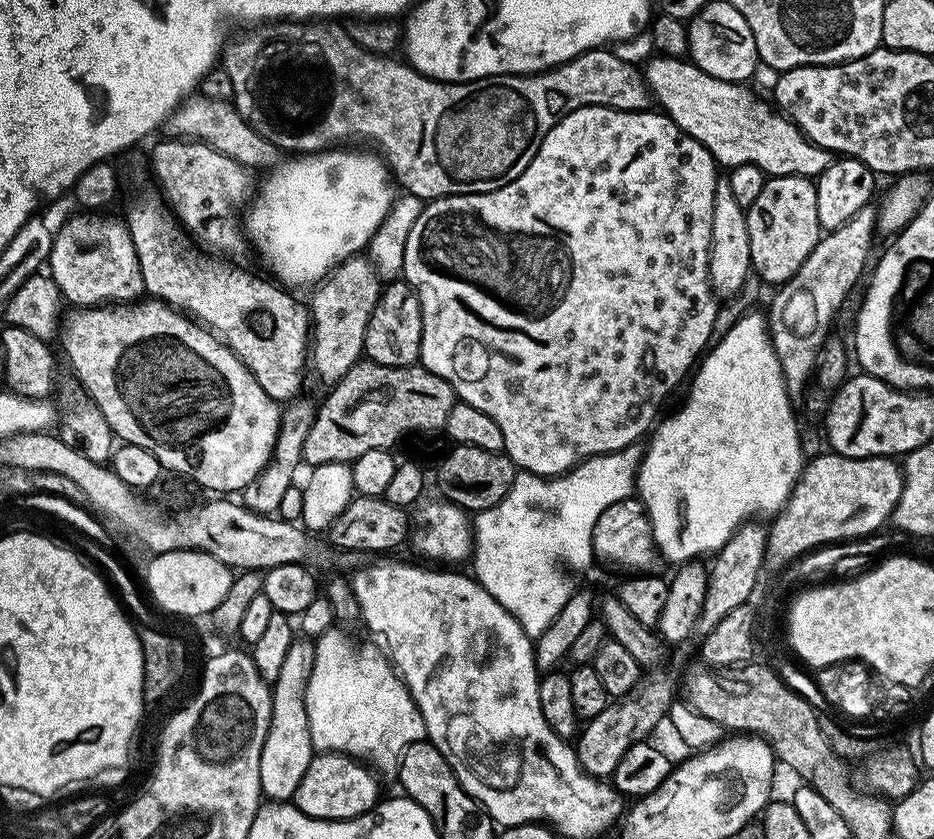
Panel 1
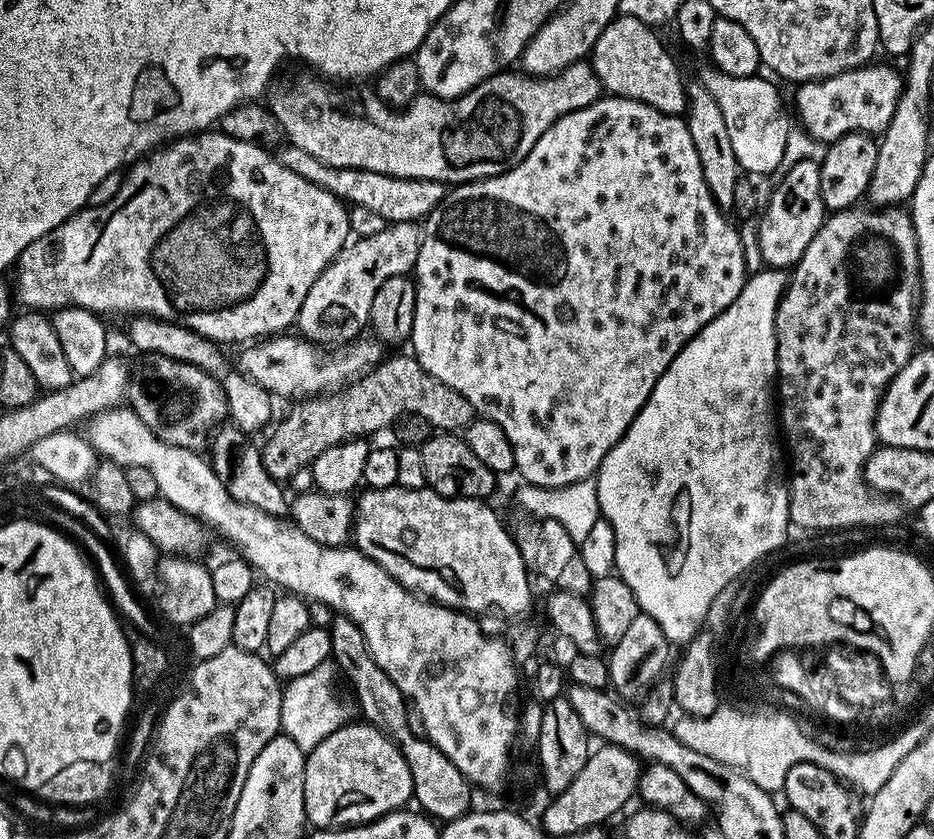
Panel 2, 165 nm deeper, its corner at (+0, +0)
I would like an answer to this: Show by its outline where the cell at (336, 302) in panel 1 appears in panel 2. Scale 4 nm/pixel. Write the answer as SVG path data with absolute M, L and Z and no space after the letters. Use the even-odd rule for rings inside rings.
M385 223L378 234L361 236L344 245L344 249L318 274L298 317L298 332L317 346L336 350L347 346L369 327L370 306L386 278L407 276L418 262L422 228L419 223Z

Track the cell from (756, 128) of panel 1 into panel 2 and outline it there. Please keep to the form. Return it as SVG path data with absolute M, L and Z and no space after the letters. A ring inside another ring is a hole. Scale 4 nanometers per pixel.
M617 15L610 26L602 30L598 42L592 47L590 63L605 93L637 100L654 106L660 112L680 116L688 106L686 80L680 77L675 58L652 32L655 31L649 25L638 22L638 18Z

